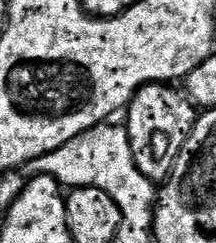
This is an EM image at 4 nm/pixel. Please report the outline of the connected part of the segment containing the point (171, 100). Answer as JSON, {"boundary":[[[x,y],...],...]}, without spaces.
{"boundary":[[[144,84],[129,101],[127,115],[129,121],[124,121],[123,127],[129,132],[129,141],[135,162],[141,173],[154,185],[160,186],[169,179],[169,171],[177,161],[185,139],[193,130],[193,121],[199,112],[196,107],[181,93],[164,84]]]}

